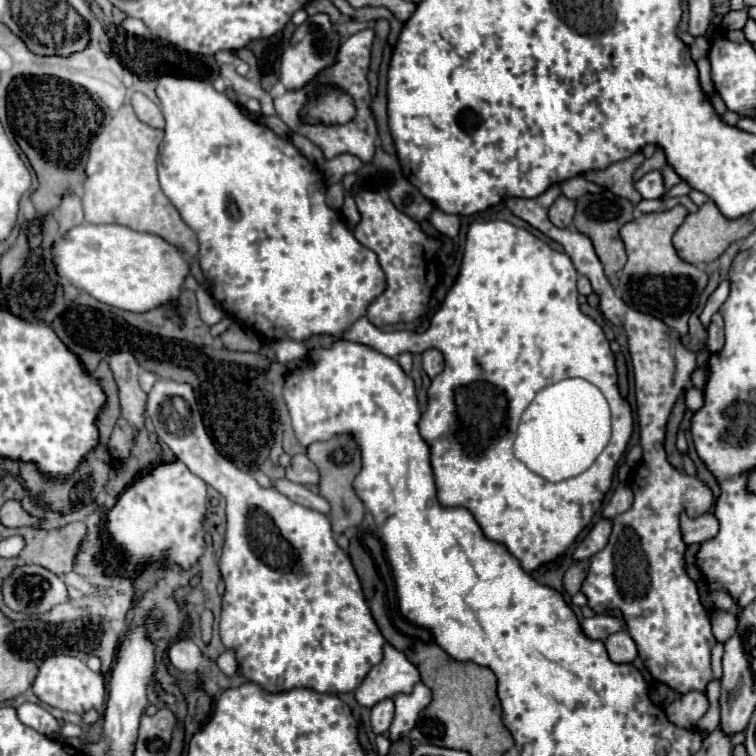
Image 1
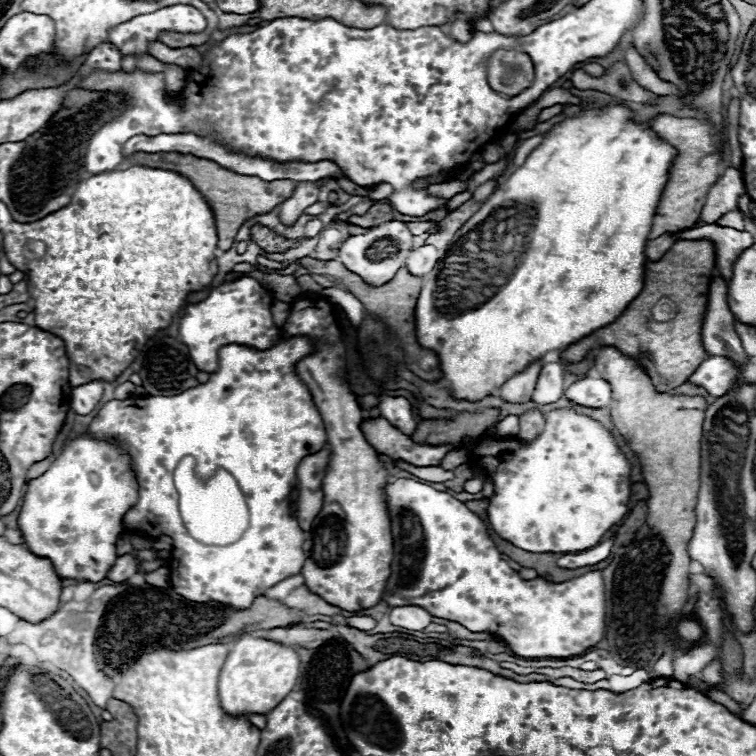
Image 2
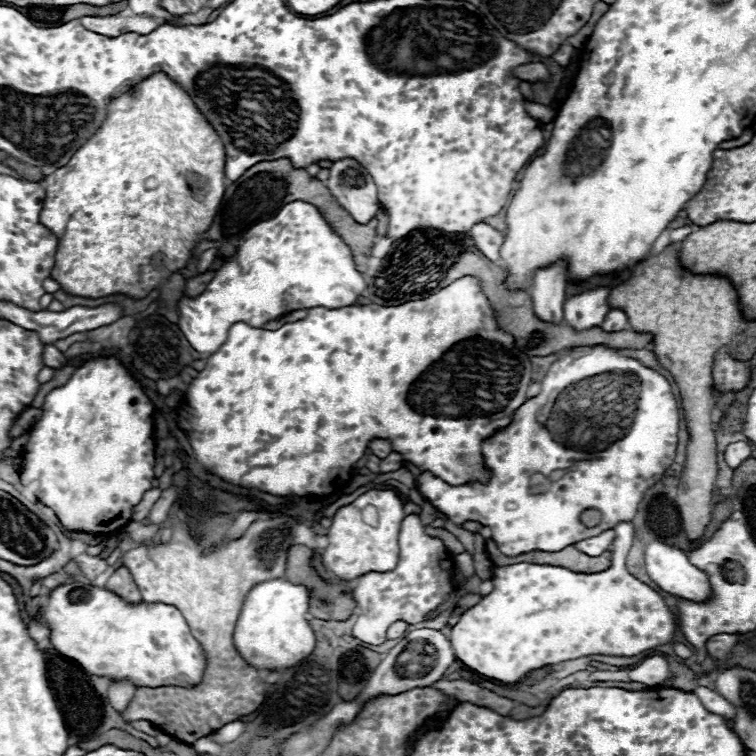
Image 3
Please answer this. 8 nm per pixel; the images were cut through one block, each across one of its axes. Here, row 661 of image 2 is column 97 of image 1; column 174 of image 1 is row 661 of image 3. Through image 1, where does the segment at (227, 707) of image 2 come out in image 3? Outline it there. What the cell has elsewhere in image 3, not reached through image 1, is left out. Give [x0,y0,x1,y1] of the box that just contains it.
[234,578,316,668]

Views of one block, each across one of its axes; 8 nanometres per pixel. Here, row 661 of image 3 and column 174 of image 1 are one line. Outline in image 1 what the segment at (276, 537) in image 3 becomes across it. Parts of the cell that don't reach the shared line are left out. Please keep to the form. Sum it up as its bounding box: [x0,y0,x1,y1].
[82,104,198,258]

